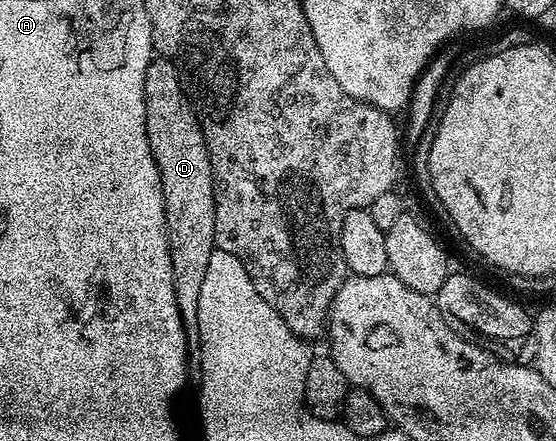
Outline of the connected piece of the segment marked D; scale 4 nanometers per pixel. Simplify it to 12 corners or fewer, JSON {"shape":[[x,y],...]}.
{"shape":[[176,68],[144,76],[186,349],[216,249],[214,173]]}

